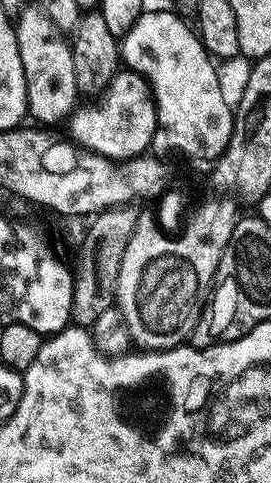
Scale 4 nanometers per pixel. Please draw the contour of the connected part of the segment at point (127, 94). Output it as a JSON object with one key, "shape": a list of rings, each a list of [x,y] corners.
{"shape":[[[126,68],[120,69],[97,100],[88,102],[91,103],[80,105],[69,119],[70,141],[84,151],[110,160],[130,160],[148,153],[157,125],[155,99],[151,96],[151,87],[141,75]]]}

